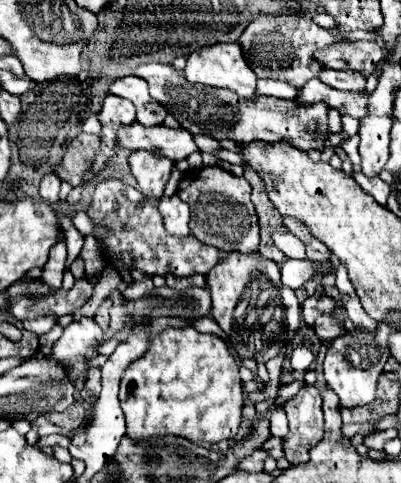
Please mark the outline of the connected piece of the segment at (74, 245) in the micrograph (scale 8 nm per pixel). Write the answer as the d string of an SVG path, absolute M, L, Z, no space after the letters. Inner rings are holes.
M61 214L61 228L65 232L65 240L67 240L67 268L71 266L71 262L79 256L81 248L83 248L83 236L75 230L71 218L67 214Z

